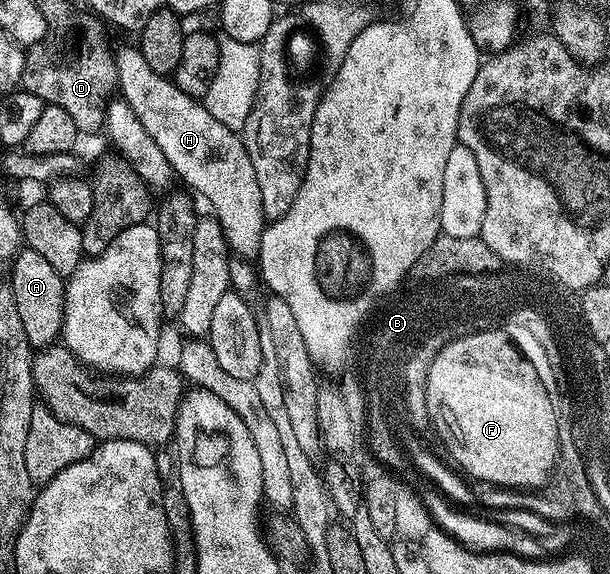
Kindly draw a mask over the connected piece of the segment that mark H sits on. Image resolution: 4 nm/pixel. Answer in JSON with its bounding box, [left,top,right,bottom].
[114,47,265,258]

